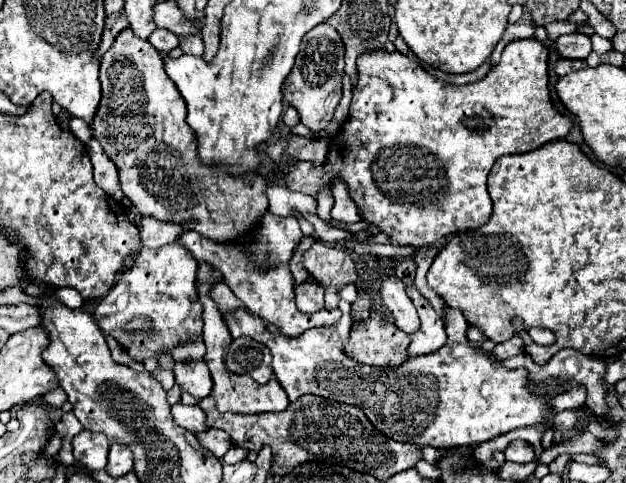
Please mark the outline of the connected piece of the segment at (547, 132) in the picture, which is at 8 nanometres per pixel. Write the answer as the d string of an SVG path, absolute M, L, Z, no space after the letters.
M535 38L509 42L499 64L485 78L463 86L445 84L445 80L429 74L413 56L399 50L361 54L357 58L357 72L349 118L343 122L339 136L331 140L325 162L321 166L295 162L287 170L285 184L293 192L317 198L325 186L331 188L335 182L345 182L361 220L375 224L387 234L389 244L423 248L459 230L483 226L493 208L487 192L487 176L493 162L505 154L531 152L547 142L561 140L571 130L571 120L561 116L551 104L547 50Z

